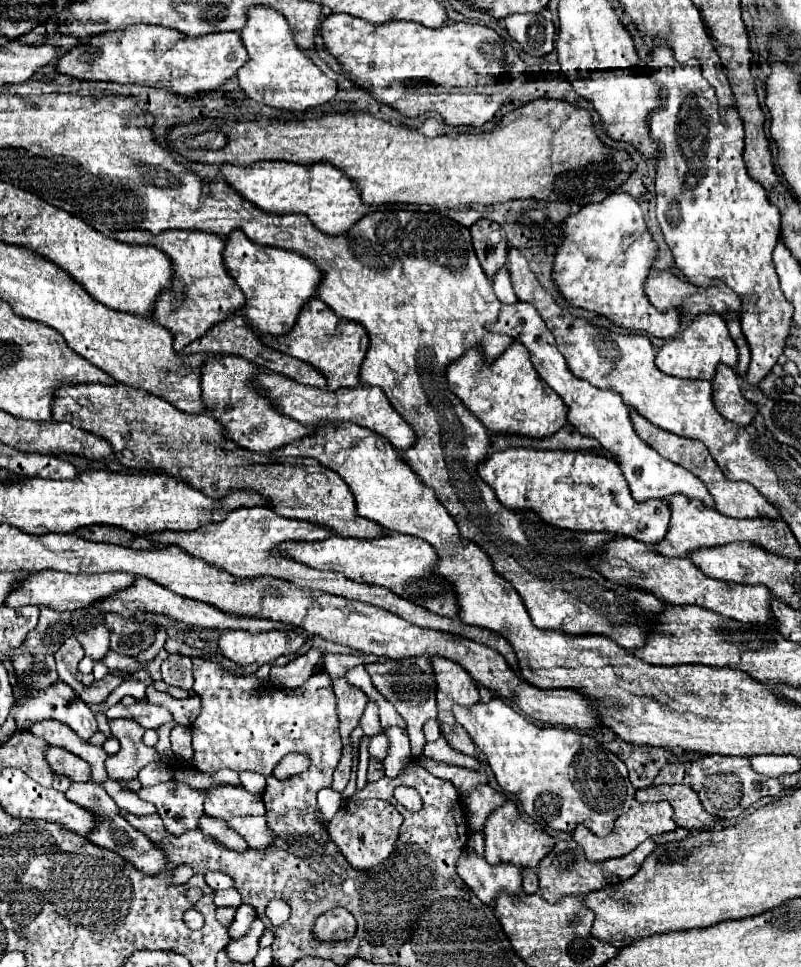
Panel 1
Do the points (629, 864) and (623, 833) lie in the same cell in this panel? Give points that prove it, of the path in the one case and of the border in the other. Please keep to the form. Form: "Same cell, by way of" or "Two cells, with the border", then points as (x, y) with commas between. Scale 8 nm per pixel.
Two cells, with the border (572, 839), (583, 849), (588, 861), (604, 862), (608, 859), (628, 855), (640, 843), (652, 838)

